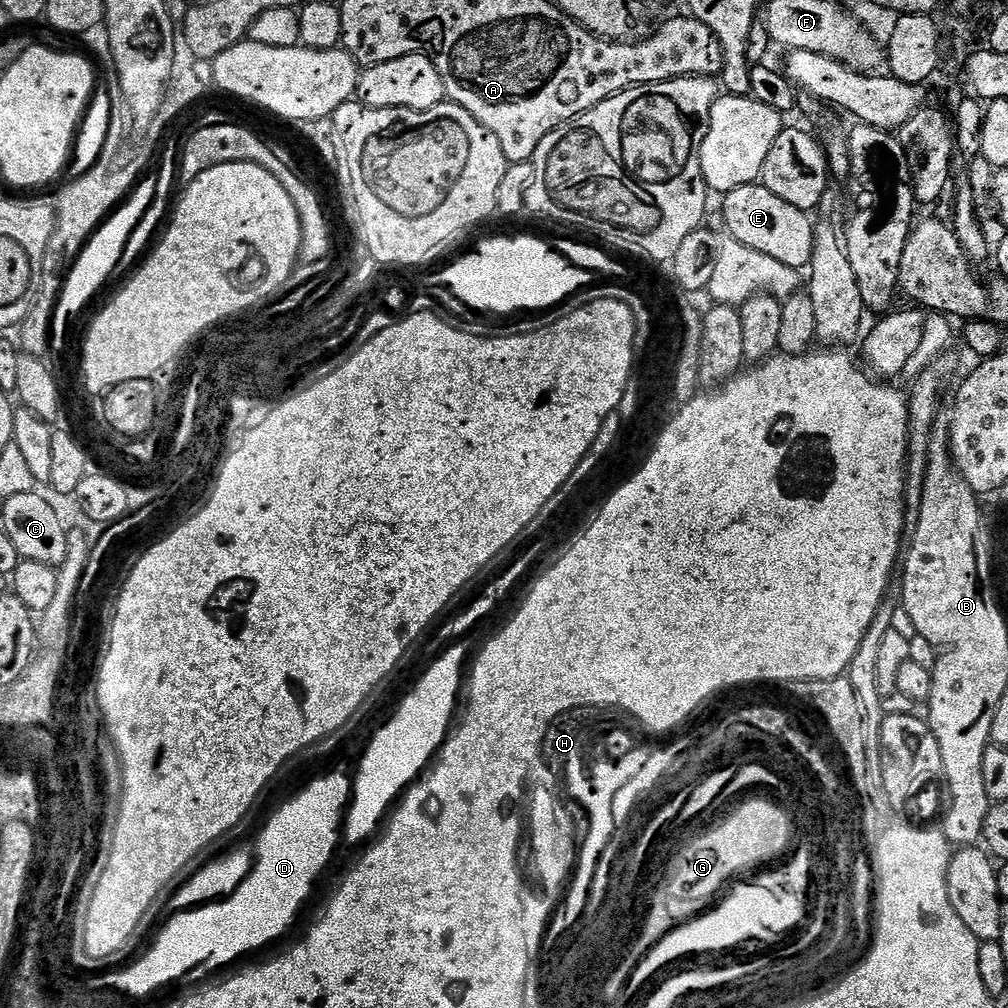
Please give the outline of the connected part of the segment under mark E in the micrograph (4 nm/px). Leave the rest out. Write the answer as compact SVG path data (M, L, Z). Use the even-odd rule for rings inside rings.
M762 182L738 186L738 190L727 193L723 200L722 215L728 227L727 235L738 238L738 242L750 246L750 250L762 250L762 254L778 258L778 262L791 268L804 270L811 265L814 224L808 221L809 213L805 209L782 202L782 198L770 194Z

